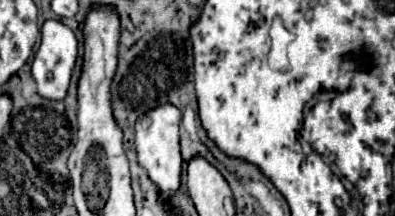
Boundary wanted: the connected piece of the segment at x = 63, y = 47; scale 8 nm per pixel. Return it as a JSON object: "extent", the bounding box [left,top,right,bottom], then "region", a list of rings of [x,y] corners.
{"extent":[32,19,78,101],"region":[[[54,19],[46,21],[42,27],[40,49],[36,51],[34,61],[32,61],[32,77],[36,81],[38,95],[44,99],[50,99],[50,101],[62,101],[68,95],[76,59],[78,59],[78,41],[76,41],[76,35],[72,33],[72,29]]]}

